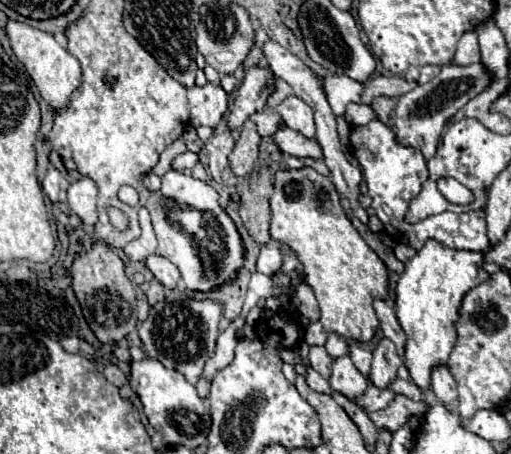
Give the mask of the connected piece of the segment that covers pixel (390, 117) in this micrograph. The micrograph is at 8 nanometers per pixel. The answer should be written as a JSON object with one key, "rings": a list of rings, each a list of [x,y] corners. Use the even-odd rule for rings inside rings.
{"rings":[[[483,62],[469,64],[469,66],[447,64],[427,84],[419,84],[417,88],[413,88],[411,92],[407,92],[403,96],[375,98],[371,102],[371,110],[375,112],[375,118],[379,122],[389,126],[393,132],[397,132],[399,144],[419,148],[423,152],[425,160],[429,160],[435,154],[435,148],[439,144],[439,138],[441,138],[441,132],[443,132],[447,120],[459,108],[463,108],[469,100],[473,100],[477,94],[487,90],[493,84],[493,80],[495,78],[489,74],[489,70],[483,66]],[[395,118],[399,118],[399,120],[395,120]],[[403,136],[405,136],[405,140],[403,140]]]}

